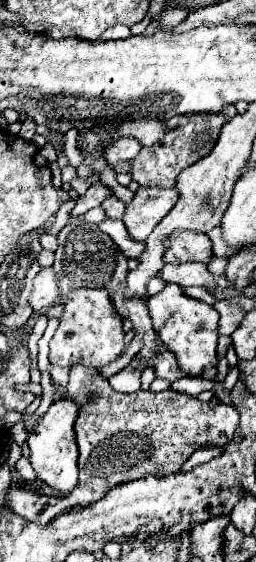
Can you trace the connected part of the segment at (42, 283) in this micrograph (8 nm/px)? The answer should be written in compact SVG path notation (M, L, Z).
M41 268L41 272L33 280L33 294L29 298L31 306L35 312L43 312L49 306L53 306L59 298L59 286L57 286L57 276L53 268Z

